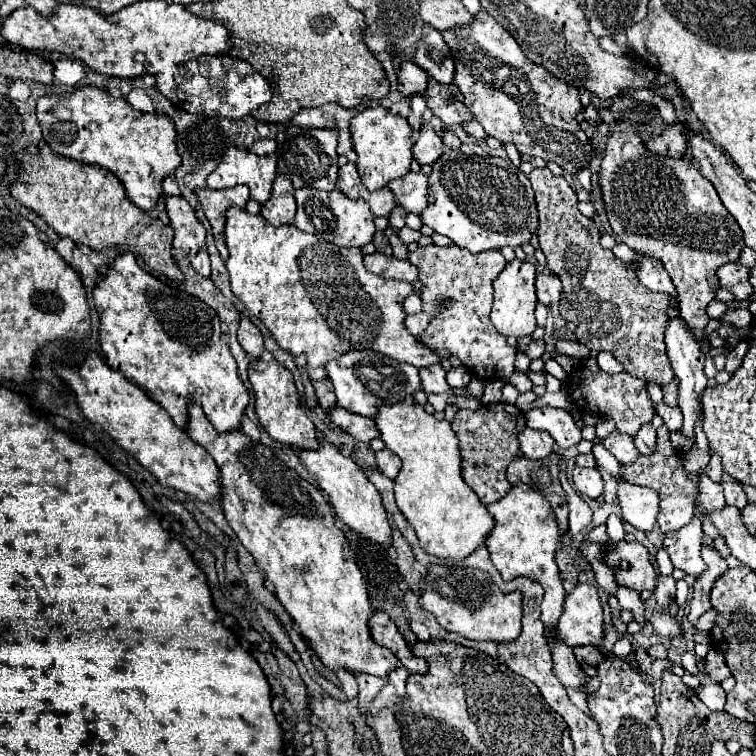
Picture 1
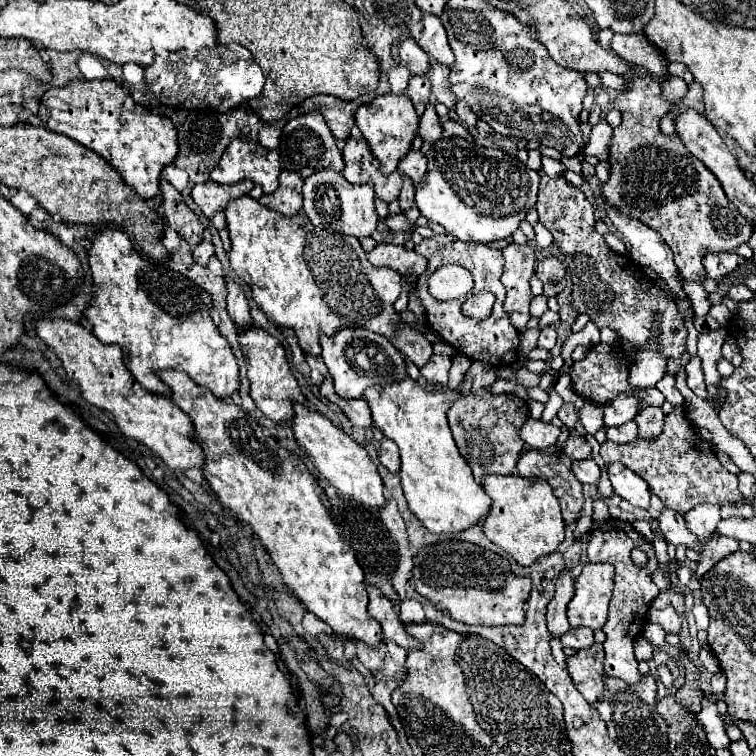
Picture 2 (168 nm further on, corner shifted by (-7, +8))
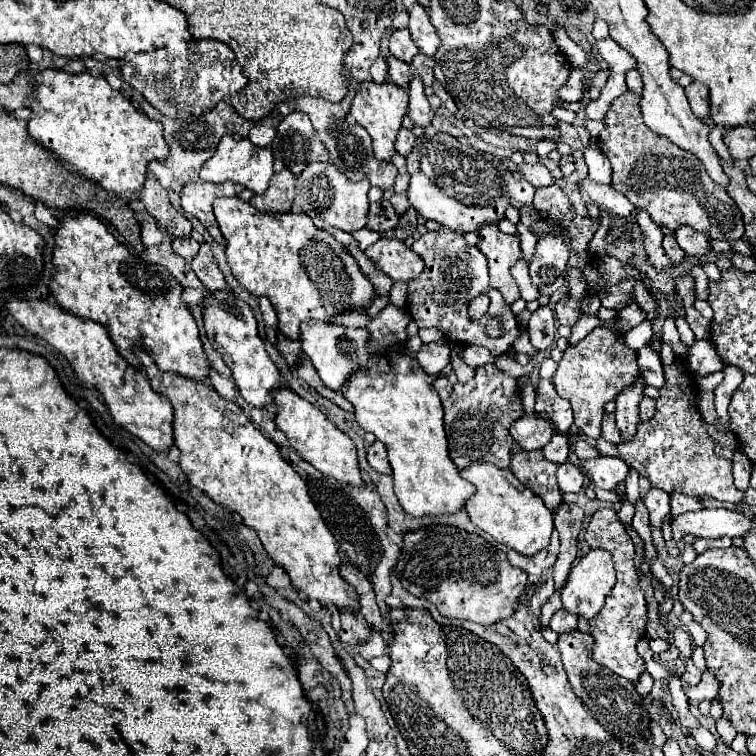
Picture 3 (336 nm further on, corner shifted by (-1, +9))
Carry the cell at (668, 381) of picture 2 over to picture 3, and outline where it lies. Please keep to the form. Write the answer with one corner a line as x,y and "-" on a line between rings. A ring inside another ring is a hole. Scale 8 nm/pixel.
643,346
637,352
637,364
639,364
639,370
641,370
641,374
649,386
655,386
655,388
663,386
665,380
663,380
661,360
653,350
649,350
649,346

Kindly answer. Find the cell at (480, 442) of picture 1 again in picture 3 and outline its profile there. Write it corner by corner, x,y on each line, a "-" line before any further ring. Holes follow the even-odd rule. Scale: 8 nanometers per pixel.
495,364
479,366
479,368
475,368
475,376
469,382
465,382
465,384
457,382
453,386
453,392
443,402
443,408
445,408
445,432
447,432
447,440
449,440
449,456
457,468
465,468
471,462
491,462
499,468
509,468
511,444
513,444
509,426
515,420
525,416
519,386
517,386
515,378
505,376
503,370
499,370

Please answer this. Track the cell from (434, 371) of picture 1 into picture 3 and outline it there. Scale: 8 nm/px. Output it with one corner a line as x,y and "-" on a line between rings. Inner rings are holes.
437,340
431,344
423,344
421,350
417,352
417,360
427,374
439,374
449,364
449,354
451,354
449,342

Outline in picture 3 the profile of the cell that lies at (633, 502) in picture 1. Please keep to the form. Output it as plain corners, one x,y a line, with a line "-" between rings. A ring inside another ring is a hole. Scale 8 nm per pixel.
611,456
581,460
581,468
591,478
591,482
603,490
615,490
615,486
623,482
629,472
629,466
621,458
611,458

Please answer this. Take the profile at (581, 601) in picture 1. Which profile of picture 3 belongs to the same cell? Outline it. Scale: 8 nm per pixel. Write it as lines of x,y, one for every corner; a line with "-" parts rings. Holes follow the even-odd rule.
593,548
577,564
573,564
573,568
569,572
569,578
567,578
567,584
559,590
561,600
563,600
563,608
577,614
577,616
585,616
587,620
591,620
603,608
605,596
609,594
613,584
615,584
615,570
613,570
611,554
603,548

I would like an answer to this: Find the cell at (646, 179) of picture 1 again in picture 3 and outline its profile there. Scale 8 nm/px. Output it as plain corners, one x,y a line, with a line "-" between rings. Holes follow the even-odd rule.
627,90
613,100
605,114
605,128
597,138
597,146
613,166
613,188
633,206
645,208
653,222
663,224
669,230
687,224
707,238
725,238
729,242
735,242
745,234
737,204
709,178
701,160
645,126
637,94

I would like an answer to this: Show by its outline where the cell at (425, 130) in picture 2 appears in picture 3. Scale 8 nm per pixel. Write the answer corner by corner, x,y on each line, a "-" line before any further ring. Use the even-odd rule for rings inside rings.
413,76
409,82
409,118
417,126
429,126
431,124
431,108
427,102
427,96
423,92
423,82
419,76

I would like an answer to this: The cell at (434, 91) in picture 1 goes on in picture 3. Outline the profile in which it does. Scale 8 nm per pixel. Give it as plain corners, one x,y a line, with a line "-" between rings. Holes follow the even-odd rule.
417,54
415,58
413,58
413,62
411,62
411,68
413,68
413,72
417,74
417,76
421,76
423,78
423,84
425,86
431,86
433,84
433,58
429,58
429,56
425,56
425,54

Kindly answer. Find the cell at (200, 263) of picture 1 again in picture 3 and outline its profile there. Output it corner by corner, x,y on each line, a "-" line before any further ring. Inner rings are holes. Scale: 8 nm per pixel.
175,238
173,240
173,252
183,256
185,260
193,260
193,256
199,252
199,242
195,238

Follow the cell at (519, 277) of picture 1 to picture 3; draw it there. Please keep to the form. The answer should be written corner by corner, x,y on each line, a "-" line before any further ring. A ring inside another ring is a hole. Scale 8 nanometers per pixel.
483,224
479,230
477,248
485,254
489,262
489,286
499,290
505,302
513,304
519,298
519,290
513,282
513,276
509,274
509,266
513,266
513,262
521,258
519,236
503,234
497,226

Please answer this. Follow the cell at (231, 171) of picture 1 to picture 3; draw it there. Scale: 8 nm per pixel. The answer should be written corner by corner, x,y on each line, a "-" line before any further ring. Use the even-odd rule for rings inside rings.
223,136
213,158
209,158
201,170
199,170
199,178
205,182
213,182
213,184
223,184
223,182
235,182
235,184
243,184
245,188
253,190
255,194
265,194
267,186
269,186
269,178
273,174
273,154
271,148
259,148
253,146
249,140
233,140
231,136

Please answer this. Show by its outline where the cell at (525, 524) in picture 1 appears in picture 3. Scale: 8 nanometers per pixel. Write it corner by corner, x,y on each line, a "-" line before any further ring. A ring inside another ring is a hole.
473,462
459,470
459,474
477,488
477,492
465,502
465,510
475,526
525,556
535,556
549,546
553,534
553,512
525,484
517,482
511,470
501,470
489,462

